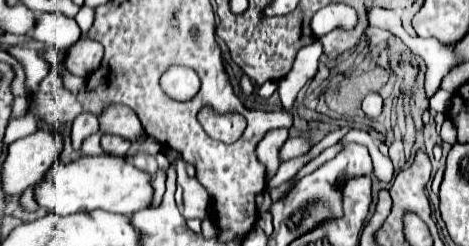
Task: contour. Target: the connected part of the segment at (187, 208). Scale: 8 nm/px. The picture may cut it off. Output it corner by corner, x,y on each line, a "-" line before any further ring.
166,155
166,157
170,159
170,163
176,165
176,173
178,176
176,183
184,189
184,207
182,207
184,219
206,219
206,217
208,217
208,209
210,209
210,197
208,197
208,193
206,193
204,187
196,181
196,177
191,178
188,176
184,161
180,161
180,159
176,159
176,157
170,157
170,155

